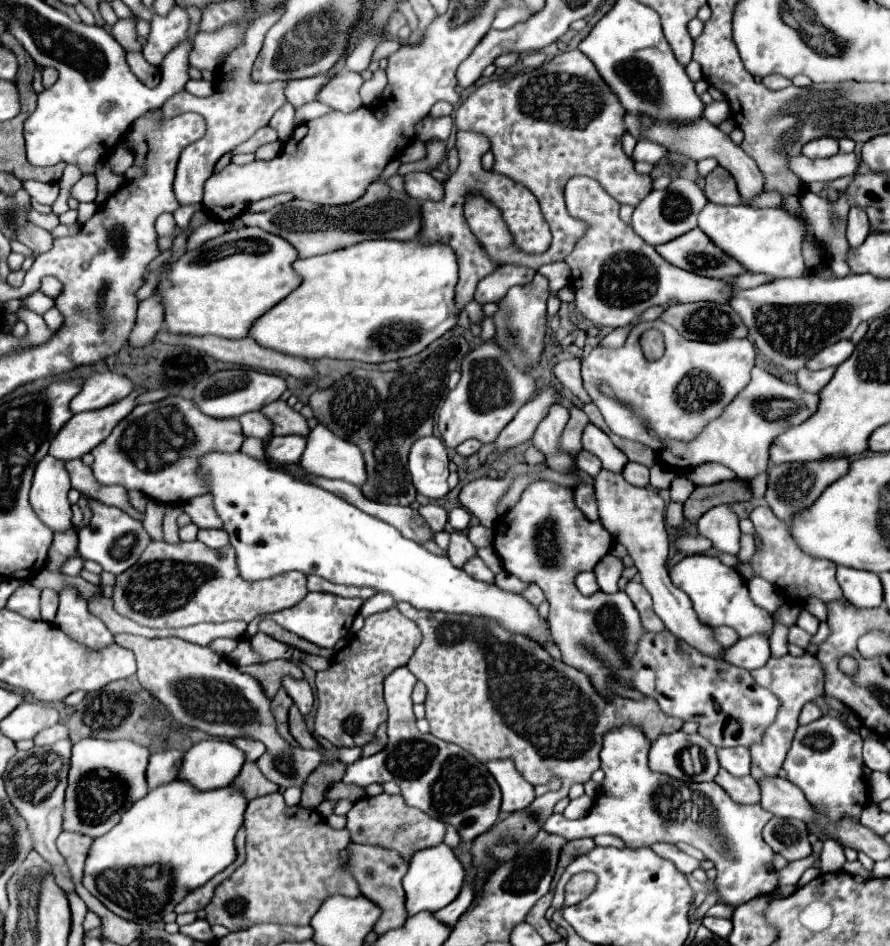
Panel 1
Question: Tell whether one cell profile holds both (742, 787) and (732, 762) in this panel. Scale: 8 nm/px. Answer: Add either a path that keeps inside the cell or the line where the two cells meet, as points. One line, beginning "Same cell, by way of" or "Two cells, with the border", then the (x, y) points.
Two cells, with the border (720, 768), (724, 768), (727, 772), (729, 772), (729, 774), (732, 774), (736, 777), (750, 775)

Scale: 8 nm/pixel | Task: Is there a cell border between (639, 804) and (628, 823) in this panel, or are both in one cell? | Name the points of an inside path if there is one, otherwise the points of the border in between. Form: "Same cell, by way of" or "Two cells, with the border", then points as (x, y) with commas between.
Same cell, by way of (636, 814)

